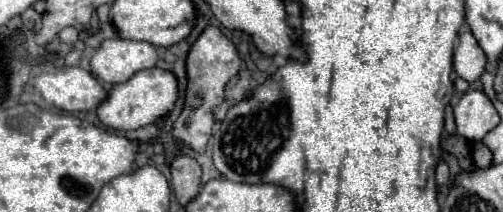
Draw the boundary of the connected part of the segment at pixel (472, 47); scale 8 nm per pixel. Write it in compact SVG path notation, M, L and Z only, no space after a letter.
M460 33L454 49L454 71L466 81L478 81L484 73L486 57L472 33Z

